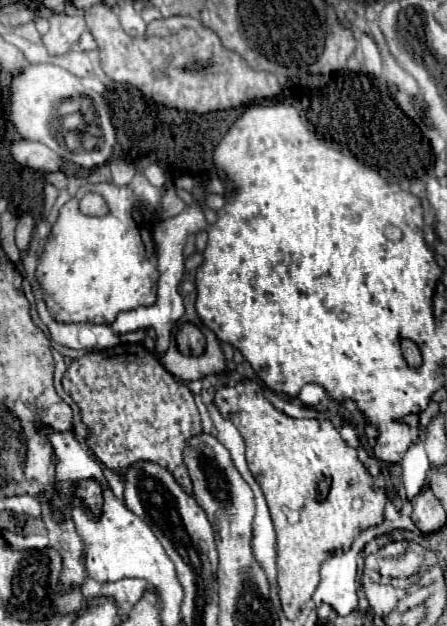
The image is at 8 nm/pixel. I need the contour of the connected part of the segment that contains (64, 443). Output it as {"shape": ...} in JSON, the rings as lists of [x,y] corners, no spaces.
{"shape":[[[47,431],[55,455],[57,455],[57,479],[63,491],[69,495],[75,489],[75,481],[79,479],[97,479],[105,483],[101,467],[87,455],[87,451],[79,445],[73,433],[55,433]]]}

